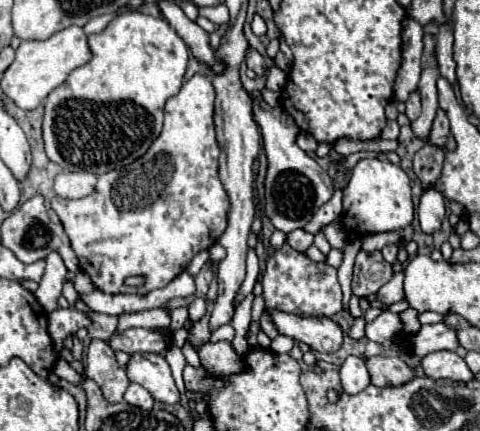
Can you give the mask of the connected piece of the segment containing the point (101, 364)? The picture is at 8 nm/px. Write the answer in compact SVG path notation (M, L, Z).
M92 340L86 352L86 374L94 380L110 402L120 402L130 380L118 366L114 350L104 340Z

